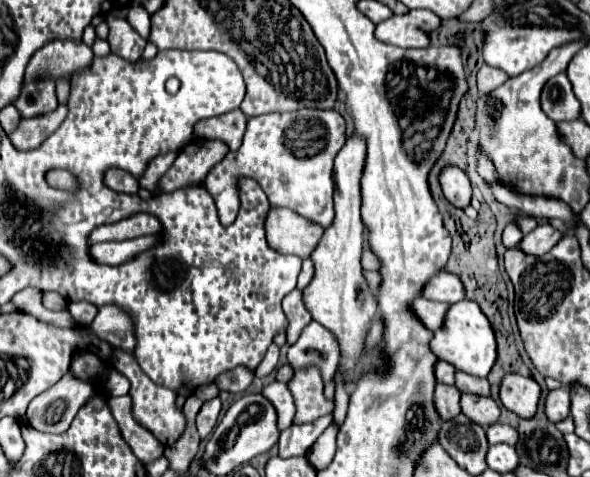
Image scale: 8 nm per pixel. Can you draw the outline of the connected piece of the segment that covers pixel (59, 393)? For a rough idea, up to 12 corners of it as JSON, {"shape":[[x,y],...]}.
{"shape":[[72,371],[40,393],[26,421],[44,433],[64,433],[92,397]]}

